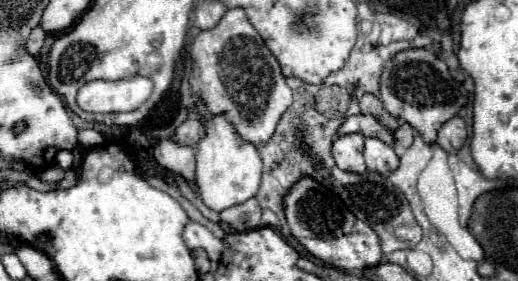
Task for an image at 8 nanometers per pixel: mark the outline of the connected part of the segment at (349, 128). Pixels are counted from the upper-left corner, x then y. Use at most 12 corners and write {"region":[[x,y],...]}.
{"region":[[348,117],[338,135],[360,133],[394,145],[394,135],[376,117]]}

